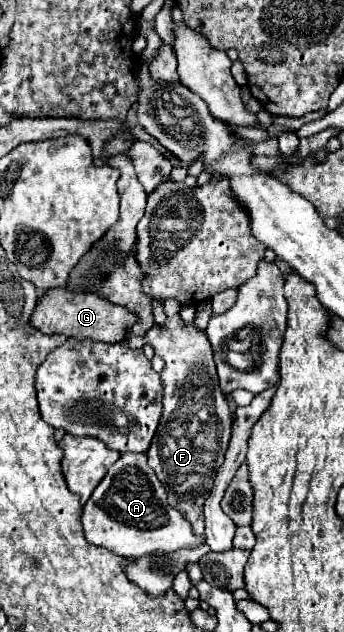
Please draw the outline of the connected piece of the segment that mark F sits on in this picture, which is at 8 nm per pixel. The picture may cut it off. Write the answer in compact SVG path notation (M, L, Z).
M167 299L165 303L165 315L167 321L163 325L151 327L145 335L141 337L129 337L127 345L129 347L145 347L151 345L155 349L155 355L163 357L165 369L163 369L163 385L165 385L165 397L163 397L163 415L159 421L159 429L155 435L155 441L151 443L147 457L149 457L149 467L155 471L157 479L165 485L167 489L167 501L171 507L175 507L179 513L185 515L185 519L191 523L195 535L203 535L203 503L211 493L215 475L223 463L229 437L231 437L231 411L225 395L221 393L219 387L211 387L215 383L217 371L215 371L215 361L213 361L213 349L205 333L197 329L193 323L185 325L185 321L179 315L179 303L175 299Z

